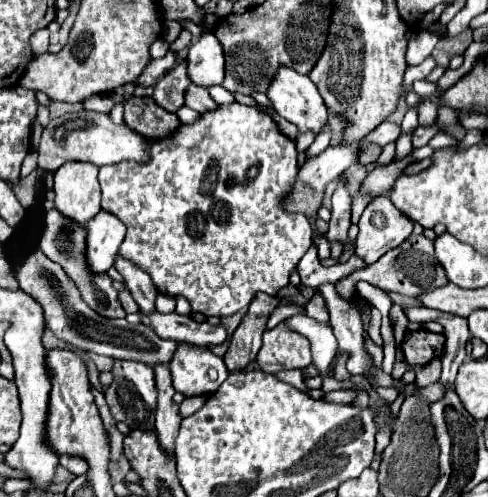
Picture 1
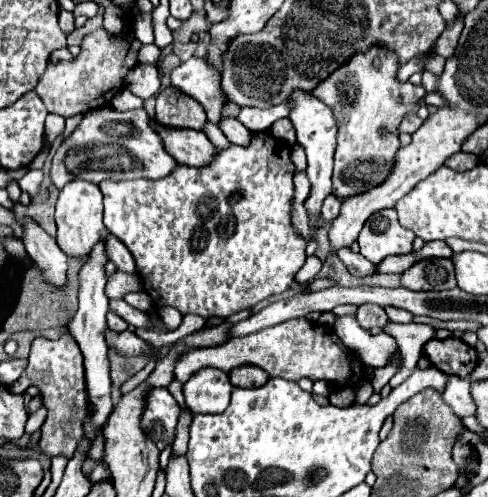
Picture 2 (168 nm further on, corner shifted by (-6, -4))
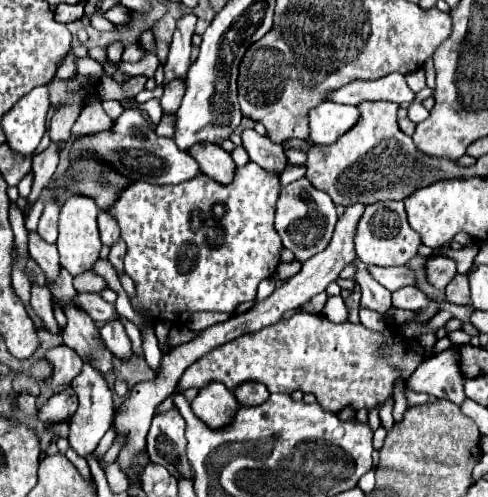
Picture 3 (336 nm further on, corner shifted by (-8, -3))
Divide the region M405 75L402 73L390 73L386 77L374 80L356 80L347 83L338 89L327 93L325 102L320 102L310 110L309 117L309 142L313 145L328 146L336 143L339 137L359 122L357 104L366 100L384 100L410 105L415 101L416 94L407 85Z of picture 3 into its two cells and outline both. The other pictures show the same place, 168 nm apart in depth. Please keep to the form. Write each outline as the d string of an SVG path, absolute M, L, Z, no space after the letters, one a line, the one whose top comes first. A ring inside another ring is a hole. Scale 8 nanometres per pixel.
M390 73L374 80L356 80L327 93L325 102L355 105L366 100L384 100L410 105L416 94L407 85L405 75Z
M320 102L310 110L309 142L313 145L328 146L359 122L357 106L338 102Z

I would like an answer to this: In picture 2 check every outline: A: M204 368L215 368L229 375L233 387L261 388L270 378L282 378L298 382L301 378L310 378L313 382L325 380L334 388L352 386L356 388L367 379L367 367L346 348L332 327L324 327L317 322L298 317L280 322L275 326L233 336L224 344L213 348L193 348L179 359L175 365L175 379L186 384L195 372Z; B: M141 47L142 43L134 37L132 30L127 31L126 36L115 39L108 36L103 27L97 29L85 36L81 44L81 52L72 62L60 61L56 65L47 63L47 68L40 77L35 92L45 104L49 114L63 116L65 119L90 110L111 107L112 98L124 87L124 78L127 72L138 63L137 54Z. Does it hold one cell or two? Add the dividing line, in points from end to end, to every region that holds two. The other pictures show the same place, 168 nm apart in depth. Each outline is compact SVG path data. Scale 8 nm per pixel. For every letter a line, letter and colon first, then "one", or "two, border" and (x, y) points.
A: two, border (229, 375), (235, 367), (256, 366), (271, 376)
B: one

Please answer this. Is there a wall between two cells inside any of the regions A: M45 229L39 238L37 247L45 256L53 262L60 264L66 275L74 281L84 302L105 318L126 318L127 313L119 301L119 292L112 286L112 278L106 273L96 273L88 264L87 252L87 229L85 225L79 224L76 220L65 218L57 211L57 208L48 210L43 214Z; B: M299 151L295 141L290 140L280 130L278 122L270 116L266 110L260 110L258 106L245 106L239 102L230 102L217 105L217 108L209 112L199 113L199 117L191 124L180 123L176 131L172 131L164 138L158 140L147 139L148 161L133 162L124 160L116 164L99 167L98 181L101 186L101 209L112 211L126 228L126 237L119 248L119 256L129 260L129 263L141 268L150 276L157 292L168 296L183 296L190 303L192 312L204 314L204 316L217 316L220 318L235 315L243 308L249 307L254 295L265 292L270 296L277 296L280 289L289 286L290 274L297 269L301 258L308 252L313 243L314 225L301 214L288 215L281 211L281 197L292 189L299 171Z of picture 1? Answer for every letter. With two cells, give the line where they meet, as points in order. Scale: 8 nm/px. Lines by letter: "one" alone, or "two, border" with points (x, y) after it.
A: one
B: one

